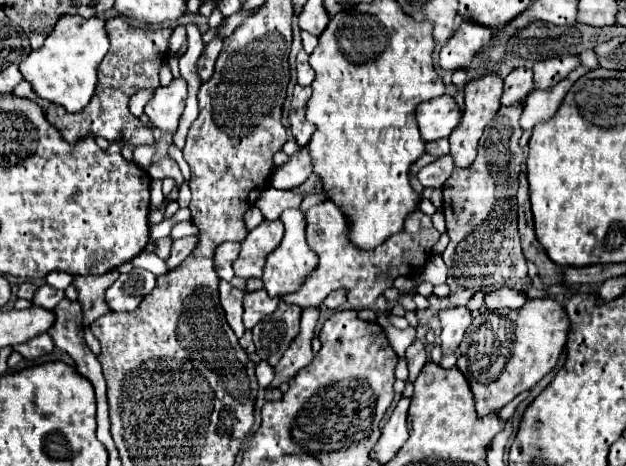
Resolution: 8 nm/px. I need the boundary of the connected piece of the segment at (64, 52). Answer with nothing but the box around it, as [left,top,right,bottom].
[20,17,110,113]

